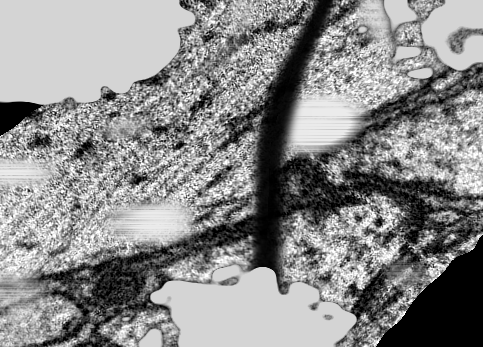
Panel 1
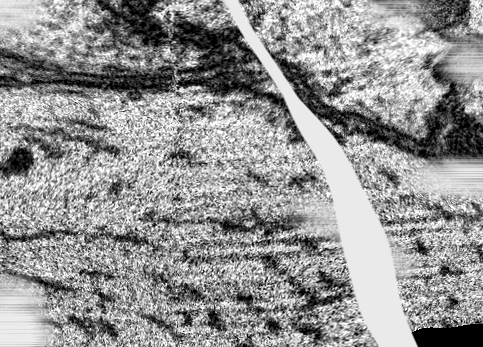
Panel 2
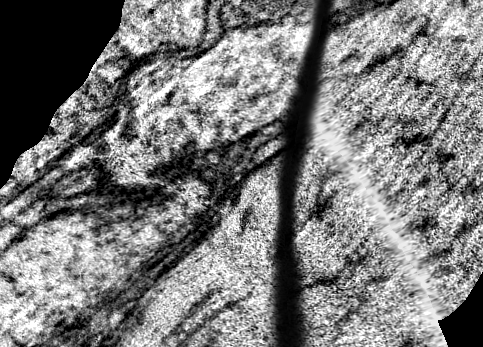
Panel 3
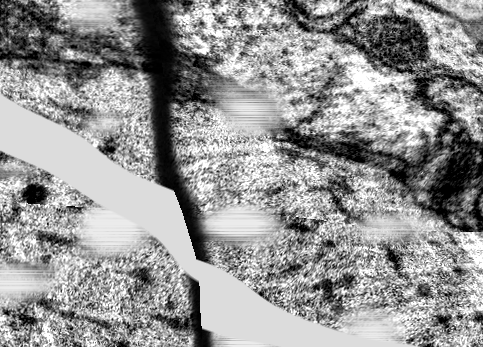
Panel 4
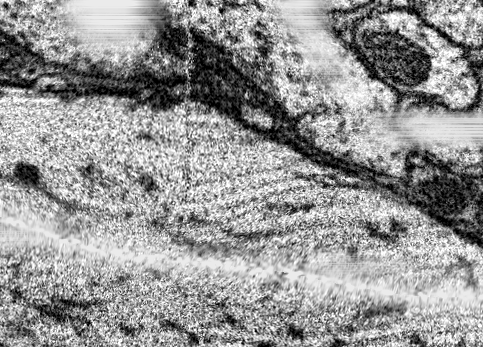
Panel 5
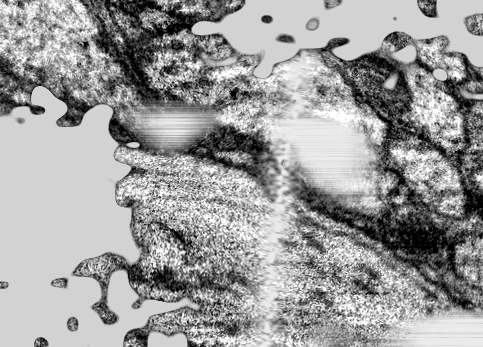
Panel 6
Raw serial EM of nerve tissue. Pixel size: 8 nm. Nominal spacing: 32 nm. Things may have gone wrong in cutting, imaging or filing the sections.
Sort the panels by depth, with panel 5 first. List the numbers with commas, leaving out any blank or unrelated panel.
5, 1, 6, 4, 3, 2

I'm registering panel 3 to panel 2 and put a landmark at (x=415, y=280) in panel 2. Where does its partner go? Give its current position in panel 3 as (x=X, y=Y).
(x=460, y=101)

